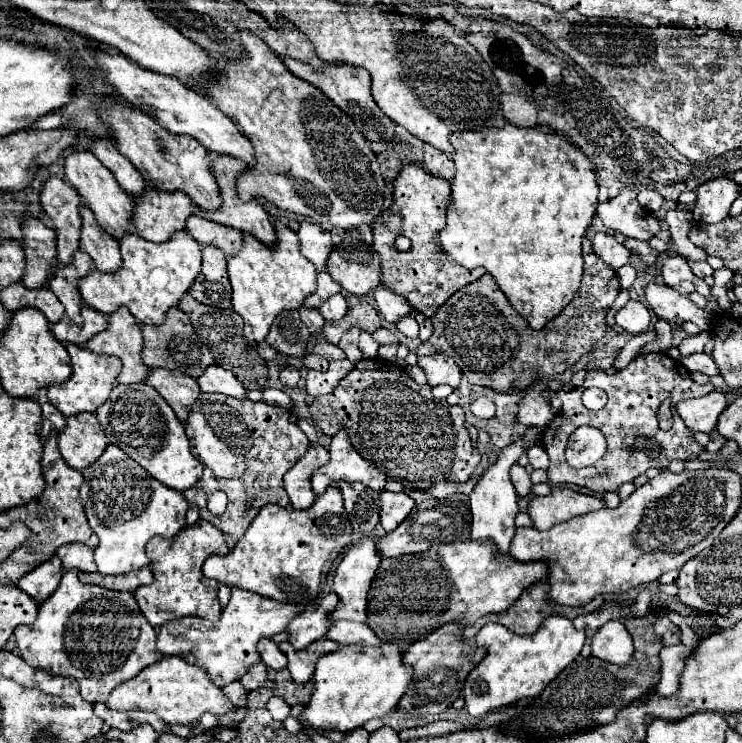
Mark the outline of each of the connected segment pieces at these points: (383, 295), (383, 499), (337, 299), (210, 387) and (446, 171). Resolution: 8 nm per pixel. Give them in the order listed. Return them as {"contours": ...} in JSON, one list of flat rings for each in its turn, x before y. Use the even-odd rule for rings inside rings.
{"contours":[[[377,287,375,289,375,301,377,301,379,313,391,325,395,325,397,321,401,321,403,317,413,313,413,309,411,309,411,305,407,303,405,297,401,297,401,295,385,289,385,287]],[[383,491,379,495,379,503,381,503,381,519,379,519,379,523,383,525,385,533,395,531,401,525,401,521,411,513,411,509,415,507,415,501,407,493]],[[341,293,333,295,331,299,327,299,321,305,319,313,325,317,325,321,339,321,347,313,347,301,345,301,345,297]],[[213,365,209,367,199,379,197,379,199,387,203,393,223,393,235,399,245,399,247,397,247,389,243,387,243,383,227,369]],[[425,145,425,155,423,155,423,163,425,169,441,179,453,179,455,177,455,163,453,163,453,155,443,153,431,145]]]}

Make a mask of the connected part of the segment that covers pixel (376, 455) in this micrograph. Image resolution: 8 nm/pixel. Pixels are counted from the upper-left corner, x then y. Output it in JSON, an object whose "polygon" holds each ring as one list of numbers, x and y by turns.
{"polygon":[[381,357,365,359,357,363,329,395,317,397,309,405,309,411,311,411,313,423,321,429,323,435,333,437,339,429,345,429,351,445,363,459,371,461,379,471,383,471,387,479,401,481,409,489,417,487,417,483,423,483,423,481,463,483,473,475,475,467,481,461,479,451,469,439,463,409,459,405,447,405,443,399,435,399,431,395,431,387,417,385,407,375,405,369]]}

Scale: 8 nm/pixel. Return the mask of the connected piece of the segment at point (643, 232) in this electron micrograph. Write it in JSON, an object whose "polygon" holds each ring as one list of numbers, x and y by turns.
{"polygon":[[633,187,621,191,615,199,599,203,597,215,607,229,623,233,625,237,649,241,659,233,659,221,637,203,637,191]]}

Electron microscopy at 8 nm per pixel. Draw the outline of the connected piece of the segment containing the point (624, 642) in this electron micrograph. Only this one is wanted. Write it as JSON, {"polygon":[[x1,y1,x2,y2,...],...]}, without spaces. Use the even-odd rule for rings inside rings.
{"polygon":[[611,621,607,623,607,627,601,627,595,637,593,637,593,655,603,659,603,661,611,661,617,665,625,665,629,663,629,659,633,657,633,641,629,639,629,633,623,625,615,627,617,623],[615,631,621,631,619,635]]}

